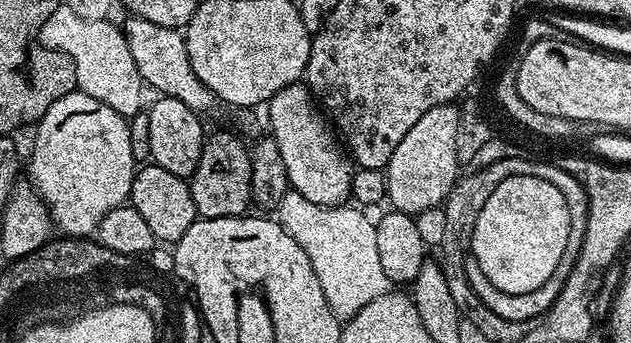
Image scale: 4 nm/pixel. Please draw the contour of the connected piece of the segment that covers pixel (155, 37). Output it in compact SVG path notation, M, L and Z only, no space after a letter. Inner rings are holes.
M132 16L126 17L126 19L126 22L123 22L123 29L127 40L127 48L131 48L131 57L135 59L135 68L139 68L142 83L148 89L150 86L151 89L158 90L156 92L158 95L183 100L183 104L187 104L187 108L194 110L198 116L205 116L205 113L215 105L215 99L213 93L207 88L207 84L203 84L203 80L199 80L199 76L195 76L195 68L191 68L184 33L181 30L159 28L159 24L151 24L151 20L143 20Z

